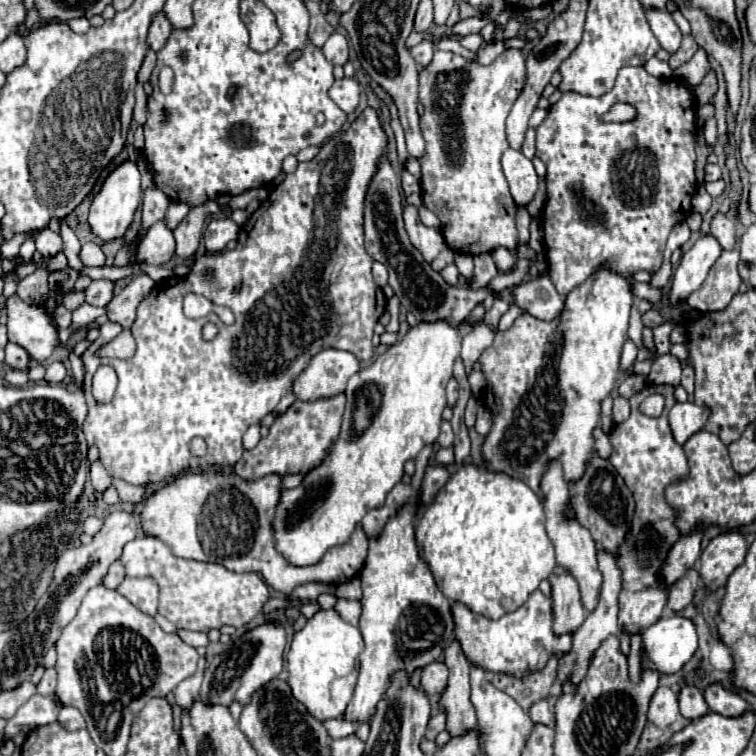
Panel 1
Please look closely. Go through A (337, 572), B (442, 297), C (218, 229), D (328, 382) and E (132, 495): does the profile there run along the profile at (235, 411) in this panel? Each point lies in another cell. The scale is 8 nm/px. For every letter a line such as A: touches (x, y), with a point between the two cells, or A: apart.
A: touches (187, 469)
B: touches (363, 210)
C: touches (215, 252)
D: touches (320, 351)
E: touches (127, 481)

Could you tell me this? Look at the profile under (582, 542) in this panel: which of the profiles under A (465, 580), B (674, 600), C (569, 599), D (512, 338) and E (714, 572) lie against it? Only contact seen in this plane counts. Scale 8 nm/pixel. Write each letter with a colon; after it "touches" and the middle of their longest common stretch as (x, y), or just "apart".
A: touches (546, 531)
B: apart
C: touches (577, 585)
D: touches (545, 470)
E: apart

